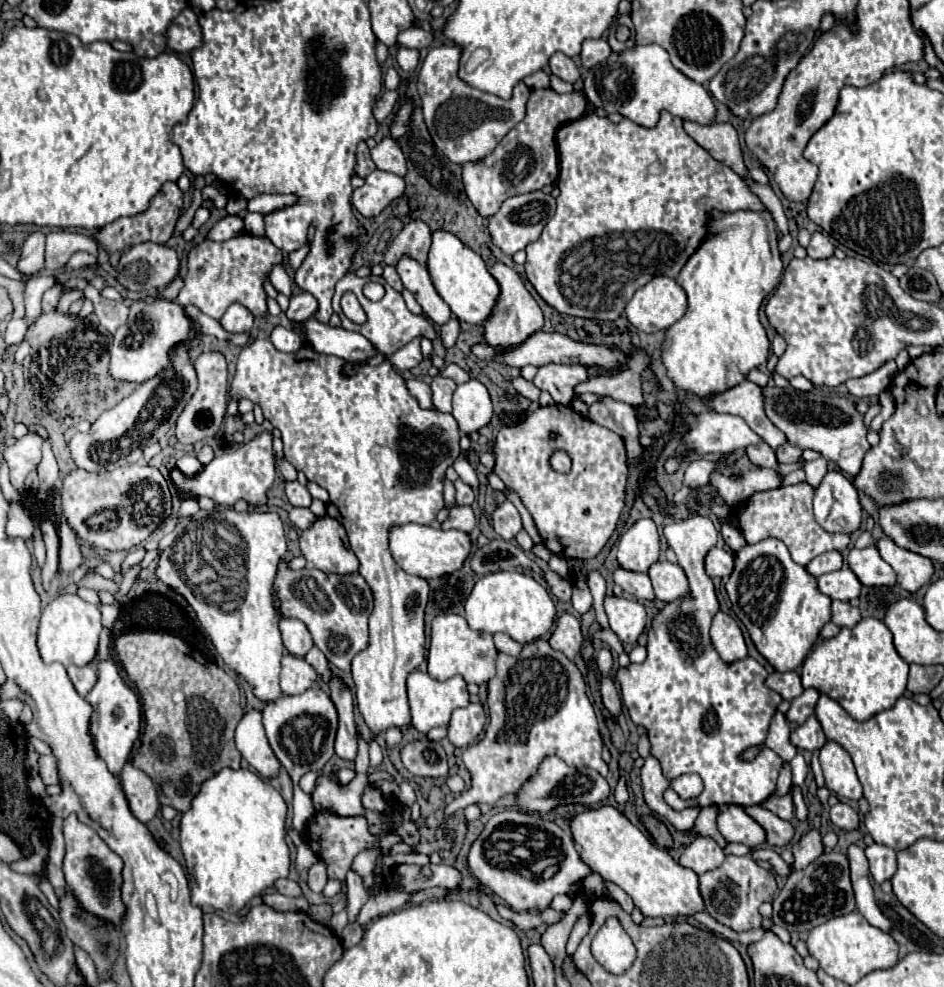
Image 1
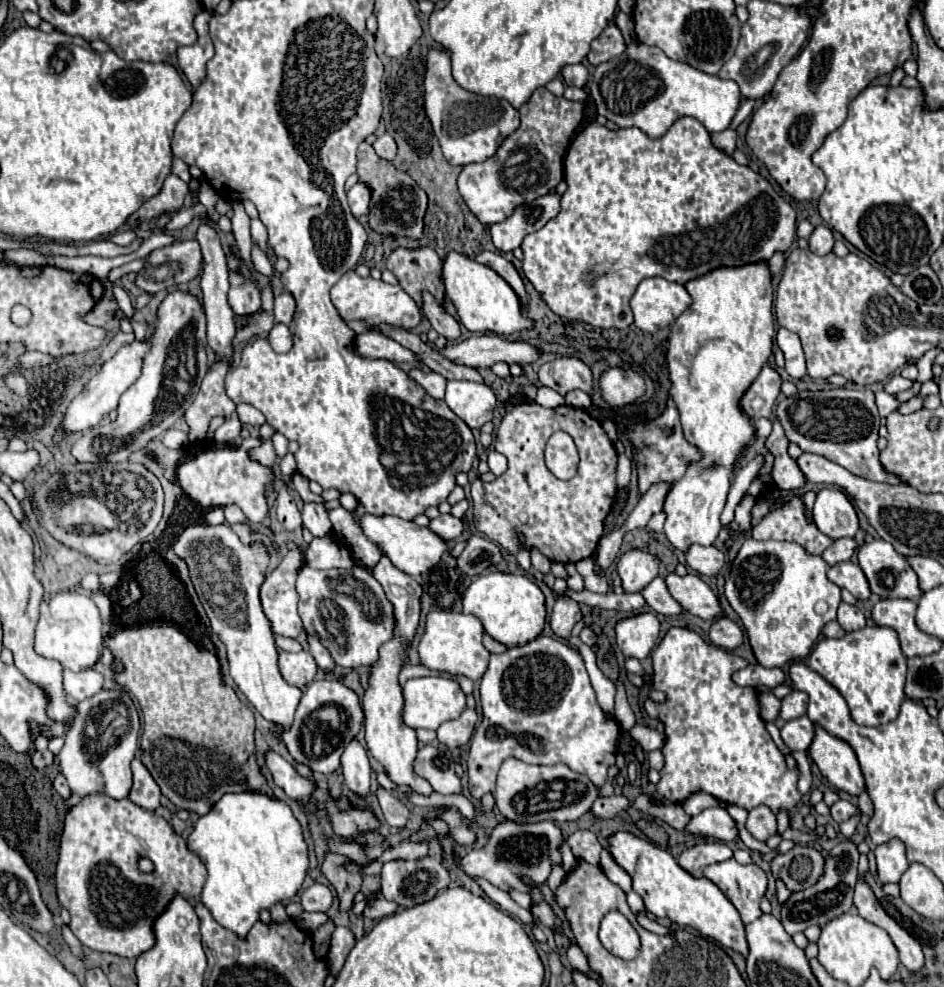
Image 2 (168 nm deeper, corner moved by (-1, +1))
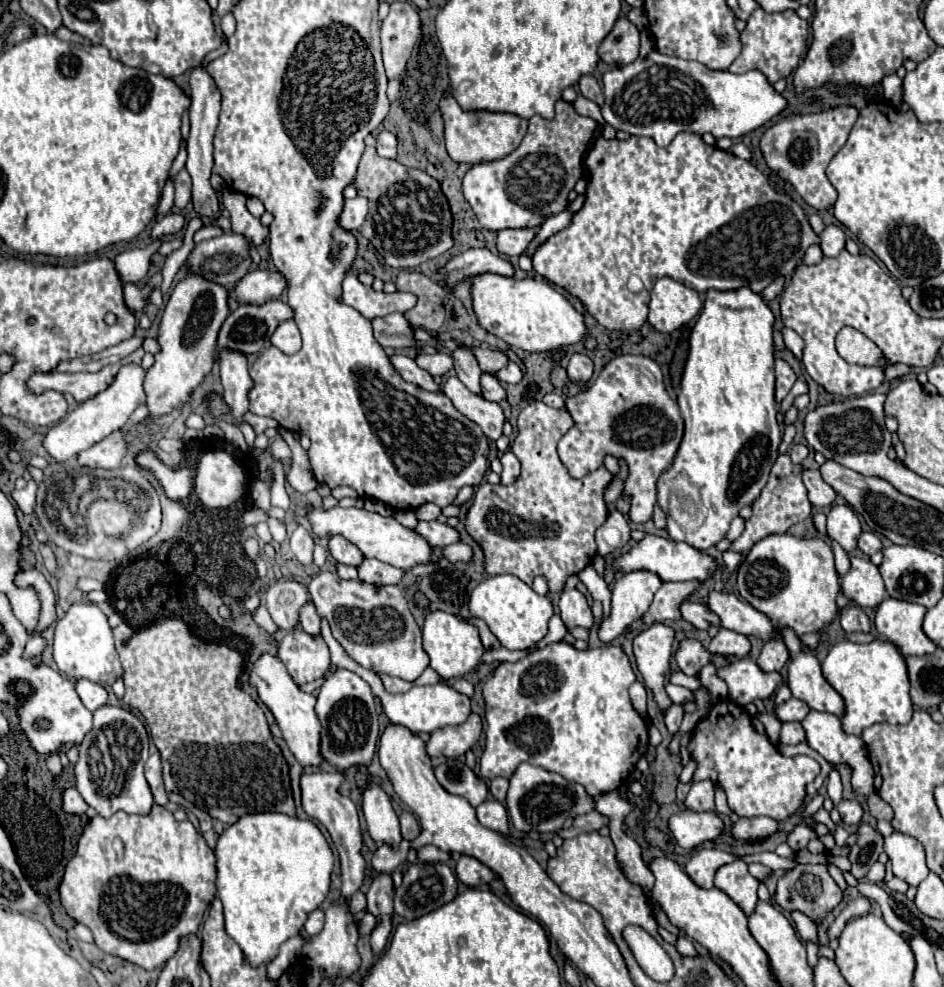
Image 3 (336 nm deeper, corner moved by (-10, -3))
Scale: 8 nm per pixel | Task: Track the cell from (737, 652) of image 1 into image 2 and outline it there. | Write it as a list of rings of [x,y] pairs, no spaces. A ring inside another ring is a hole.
[[[722,616],[710,626],[710,642],[724,650],[734,650],[744,642],[744,632],[736,622]]]

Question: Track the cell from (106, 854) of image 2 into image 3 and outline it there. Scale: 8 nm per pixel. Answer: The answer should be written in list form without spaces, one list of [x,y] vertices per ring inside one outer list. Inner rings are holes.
[[[163,806],[151,808],[147,816],[125,812],[115,812],[111,818],[93,816],[77,840],[77,852],[65,868],[59,894],[67,914],[93,932],[93,940],[103,952],[153,970],[177,952],[181,936],[199,930],[205,910],[215,898],[215,856],[189,820],[177,822]]]

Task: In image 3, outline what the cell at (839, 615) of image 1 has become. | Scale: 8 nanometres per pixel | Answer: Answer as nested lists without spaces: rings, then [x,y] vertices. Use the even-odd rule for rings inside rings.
[[[843,608],[841,610],[841,626],[845,632],[869,632],[871,620],[863,608]]]

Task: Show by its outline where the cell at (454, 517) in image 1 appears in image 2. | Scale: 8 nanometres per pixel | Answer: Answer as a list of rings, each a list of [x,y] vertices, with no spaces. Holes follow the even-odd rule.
[[[442,514],[442,516],[434,518],[434,520],[430,520],[428,528],[430,528],[436,536],[440,536],[442,540],[448,542],[448,540],[454,540],[454,538],[458,538],[458,536],[462,534],[464,522],[462,522],[460,518],[454,518],[452,514]]]

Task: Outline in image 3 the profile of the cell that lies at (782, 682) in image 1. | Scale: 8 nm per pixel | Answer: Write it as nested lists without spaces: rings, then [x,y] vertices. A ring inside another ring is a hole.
[[[749,658],[731,660],[731,664],[717,674],[727,682],[729,698],[739,706],[747,706],[757,698],[769,698],[783,682],[779,672],[763,672]]]

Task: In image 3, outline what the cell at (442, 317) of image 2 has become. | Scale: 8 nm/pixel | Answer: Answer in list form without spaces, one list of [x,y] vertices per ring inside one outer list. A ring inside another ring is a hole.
[[[463,344],[457,346],[453,350],[453,360],[455,360],[455,372],[457,378],[475,394],[481,394],[481,386],[479,386],[479,376],[481,376],[481,368],[475,360],[475,354],[471,350],[471,346]]]

